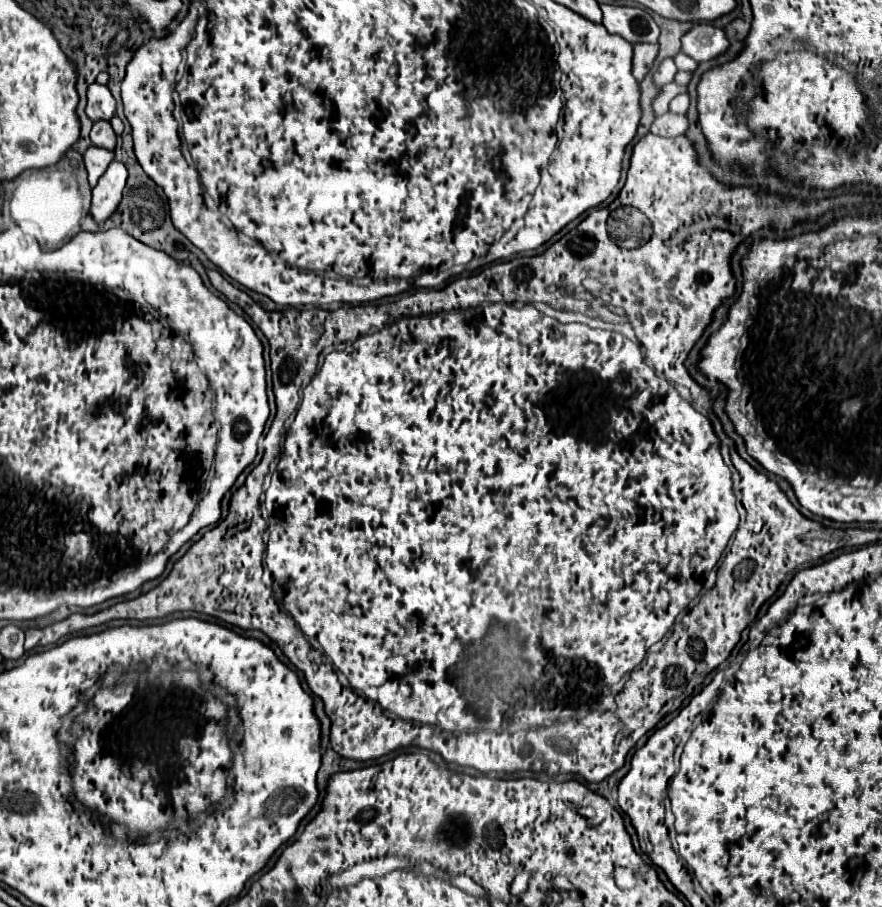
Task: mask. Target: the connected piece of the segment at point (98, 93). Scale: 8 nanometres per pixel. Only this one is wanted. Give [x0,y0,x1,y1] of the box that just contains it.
[86,82,116,120]

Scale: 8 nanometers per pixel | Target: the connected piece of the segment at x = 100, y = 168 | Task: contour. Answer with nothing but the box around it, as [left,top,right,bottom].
[84,146,114,186]

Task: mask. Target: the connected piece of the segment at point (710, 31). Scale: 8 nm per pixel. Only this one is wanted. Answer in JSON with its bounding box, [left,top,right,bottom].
[682,24,728,62]

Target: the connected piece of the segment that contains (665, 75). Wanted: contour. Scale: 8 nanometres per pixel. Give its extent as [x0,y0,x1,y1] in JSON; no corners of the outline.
[652,58,676,86]

